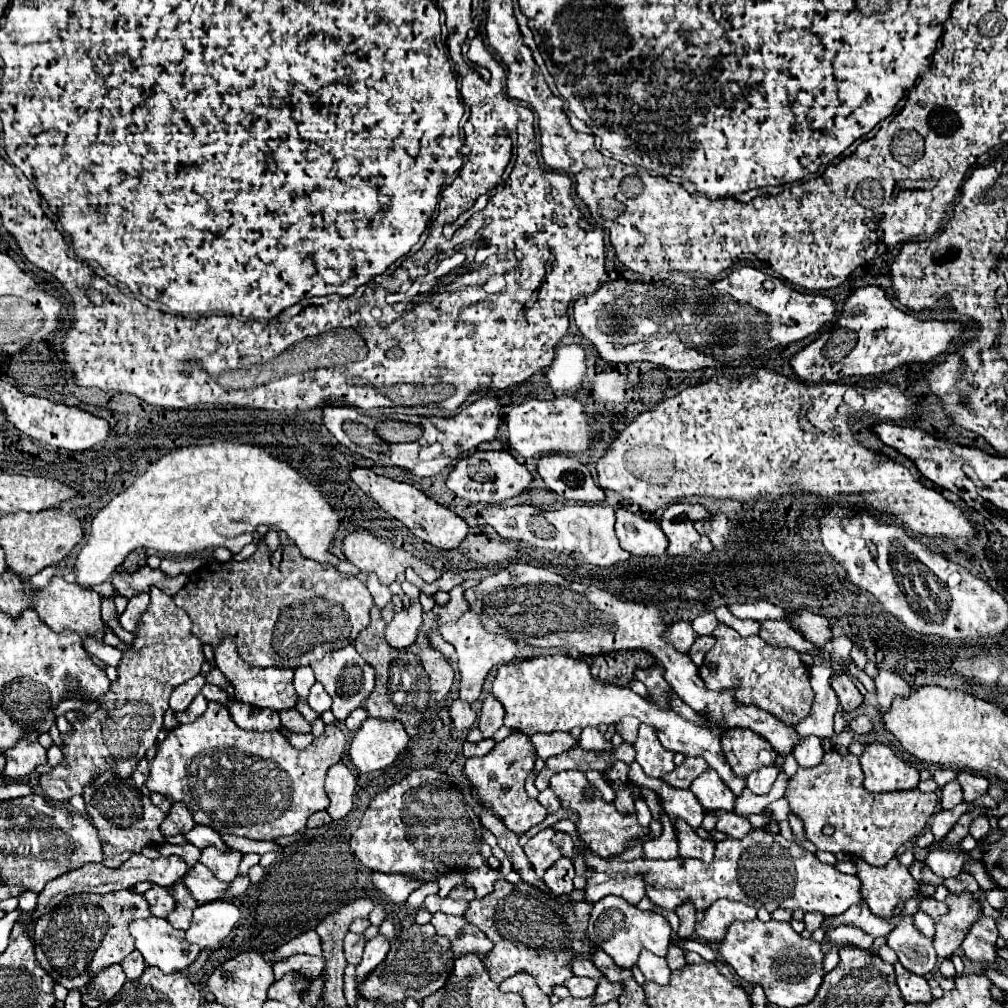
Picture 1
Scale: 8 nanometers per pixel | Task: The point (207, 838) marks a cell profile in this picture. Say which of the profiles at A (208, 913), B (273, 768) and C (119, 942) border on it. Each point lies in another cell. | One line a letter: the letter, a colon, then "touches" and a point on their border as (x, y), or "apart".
A: apart
B: touches (209, 826)
C: apart

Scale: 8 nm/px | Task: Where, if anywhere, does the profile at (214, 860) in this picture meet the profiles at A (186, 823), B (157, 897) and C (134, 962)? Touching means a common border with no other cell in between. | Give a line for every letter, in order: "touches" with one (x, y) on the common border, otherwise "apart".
A: apart
B: apart
C: apart

